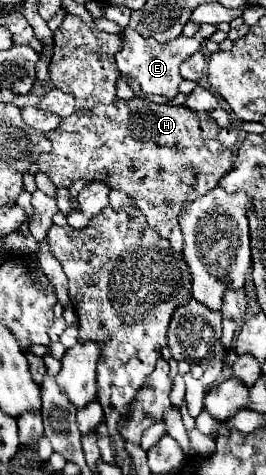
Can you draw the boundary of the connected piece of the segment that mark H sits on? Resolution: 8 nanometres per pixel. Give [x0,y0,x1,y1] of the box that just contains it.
[35,97,233,237]

